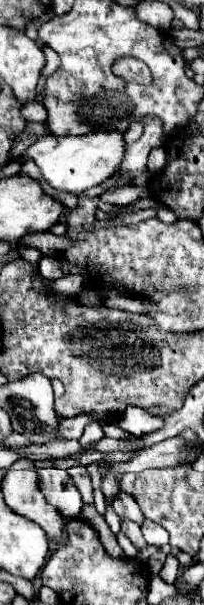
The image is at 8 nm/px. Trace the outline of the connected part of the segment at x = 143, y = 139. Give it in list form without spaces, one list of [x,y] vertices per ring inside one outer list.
[[[147,117],[139,123],[133,123],[125,133],[125,155],[119,165],[119,171],[129,173],[129,183],[147,183],[147,155],[153,147],[163,145],[161,123],[155,117]]]

